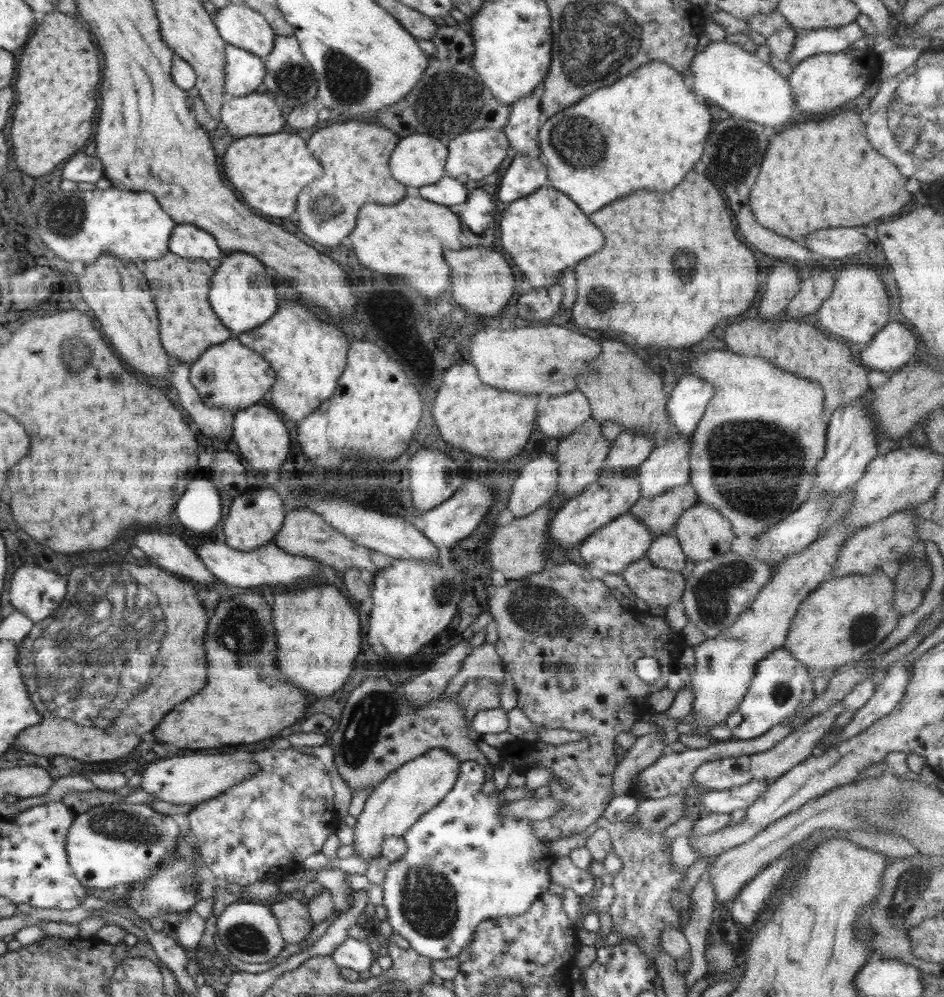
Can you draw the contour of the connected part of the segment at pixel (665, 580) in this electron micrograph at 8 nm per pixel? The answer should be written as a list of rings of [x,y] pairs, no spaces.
[[[646,556],[626,569],[621,573],[624,581],[636,598],[642,598],[651,607],[666,608],[672,602],[681,600],[686,584],[682,574],[658,568]]]

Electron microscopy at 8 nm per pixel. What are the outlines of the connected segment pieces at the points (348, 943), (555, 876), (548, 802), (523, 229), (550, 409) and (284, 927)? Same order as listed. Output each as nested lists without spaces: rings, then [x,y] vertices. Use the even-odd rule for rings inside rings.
[[[349,936],[330,957],[339,967],[346,967],[358,973],[369,970],[374,964],[374,953],[368,944]]]
[[[568,856],[556,857],[556,862],[550,865],[549,874],[551,882],[562,887],[568,887],[568,889],[574,891],[580,898],[588,898],[594,894],[595,890],[598,888],[598,880],[593,875],[589,874],[587,869],[581,869],[574,865],[572,859]]]
[[[551,796],[542,799],[524,798],[502,805],[499,809],[499,816],[528,821],[543,821],[553,816],[557,810],[563,809],[564,806]]]
[[[554,187],[538,188],[528,196],[514,200],[500,218],[502,248],[512,256],[514,264],[532,278],[532,284],[542,284],[542,274],[556,284],[564,268],[592,256],[604,246],[602,232],[588,220],[576,203]]]
[[[578,390],[550,396],[547,404],[537,415],[538,426],[554,439],[568,437],[591,418],[589,400]]]
[[[292,897],[276,898],[270,907],[274,917],[278,919],[280,934],[287,944],[300,943],[313,929],[314,922],[306,904]]]

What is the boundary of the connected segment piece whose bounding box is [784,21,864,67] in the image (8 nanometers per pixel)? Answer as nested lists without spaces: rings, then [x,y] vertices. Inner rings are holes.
[[[856,21],[838,28],[804,29],[796,33],[792,52],[784,60],[794,67],[810,56],[842,52],[862,36],[864,36],[864,30]]]

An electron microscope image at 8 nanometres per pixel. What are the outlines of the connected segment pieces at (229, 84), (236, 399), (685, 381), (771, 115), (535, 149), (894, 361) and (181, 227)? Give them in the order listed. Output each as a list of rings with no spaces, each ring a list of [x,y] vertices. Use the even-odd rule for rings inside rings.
[[[226,43],[226,81],[222,102],[230,102],[234,97],[256,92],[266,76],[266,68],[261,57],[246,49]]]
[[[230,338],[207,348],[190,365],[189,380],[206,406],[234,413],[262,401],[262,396],[274,384],[275,372],[262,355],[241,344],[236,338]]]
[[[686,376],[674,386],[666,403],[666,410],[672,424],[676,425],[678,434],[691,436],[696,426],[702,422],[706,405],[716,390],[696,376]]]
[[[711,42],[701,52],[695,54],[689,73],[694,76],[692,92],[697,104],[706,100],[715,102],[732,115],[766,124],[770,128],[792,124],[798,112],[795,94],[790,89],[788,79],[776,72],[771,65],[763,62],[755,53],[746,52],[737,44]]]
[[[543,83],[528,96],[518,98],[510,105],[508,124],[503,128],[509,140],[510,148],[518,154],[540,154],[538,132],[541,126],[541,98]]]
[[[890,322],[868,343],[860,358],[862,365],[872,371],[895,372],[906,366],[916,350],[912,332],[899,322]]]
[[[176,224],[170,235],[168,248],[169,252],[190,260],[202,259],[207,261],[210,260],[210,258],[219,258],[224,254],[221,248],[216,246],[214,236],[210,236],[208,232],[204,232],[202,228],[198,228],[198,226],[194,224]]]

